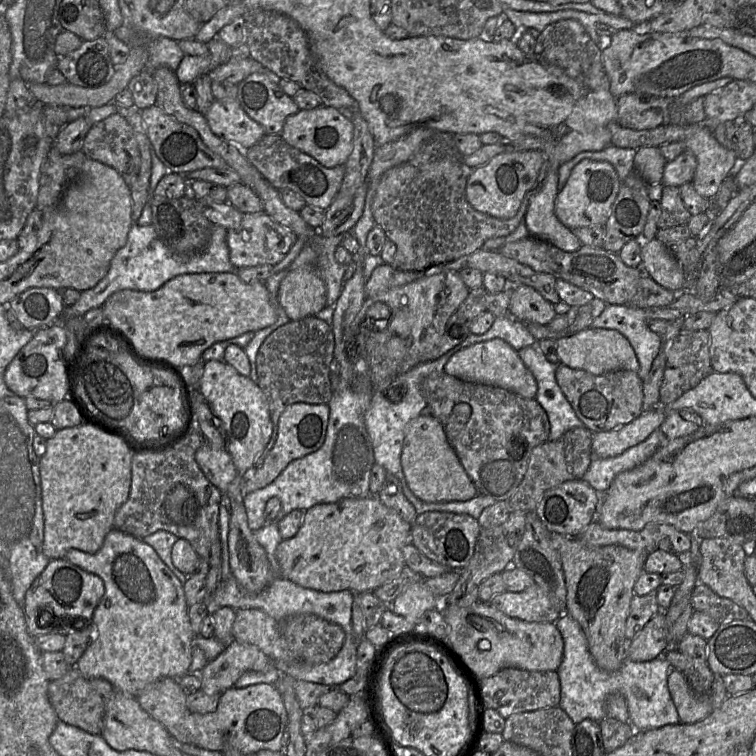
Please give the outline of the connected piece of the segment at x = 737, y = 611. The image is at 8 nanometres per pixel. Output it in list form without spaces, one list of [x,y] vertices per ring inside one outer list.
[[[697,583],[691,595],[694,611],[710,616],[718,624],[726,624],[735,620],[749,619],[747,611],[730,599],[714,593],[703,583]]]

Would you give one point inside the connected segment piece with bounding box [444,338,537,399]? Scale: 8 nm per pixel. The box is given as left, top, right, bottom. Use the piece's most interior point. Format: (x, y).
(494, 362)

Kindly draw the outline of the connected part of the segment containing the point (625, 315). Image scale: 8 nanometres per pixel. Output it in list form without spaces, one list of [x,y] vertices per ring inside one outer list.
[[[607,305],[590,327],[611,329],[621,333],[637,357],[638,376],[643,380],[649,375],[653,360],[662,344],[662,336],[648,328],[644,309],[631,305]]]

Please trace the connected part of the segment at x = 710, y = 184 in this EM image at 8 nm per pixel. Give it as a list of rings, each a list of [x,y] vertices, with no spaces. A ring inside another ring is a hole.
[[[708,127],[699,129],[686,138],[684,143],[697,160],[691,181],[695,191],[702,197],[713,199],[722,182],[731,175],[731,169],[740,164],[735,152],[723,147]]]

